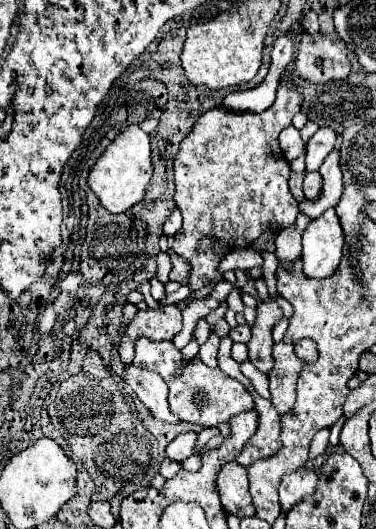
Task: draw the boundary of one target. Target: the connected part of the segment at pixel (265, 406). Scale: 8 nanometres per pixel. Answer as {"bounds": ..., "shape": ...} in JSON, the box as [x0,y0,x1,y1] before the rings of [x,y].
{"bounds":[237,376,283,466],"shape":[[[239,376],[239,382],[243,382],[243,386],[253,394],[255,400],[255,410],[259,412],[259,428],[257,434],[245,444],[245,450],[237,456],[237,464],[241,466],[251,466],[257,460],[275,456],[283,442],[281,442],[281,416],[277,414],[277,410],[273,410],[273,404],[261,396],[257,396],[257,392],[253,390],[251,382],[245,376]]]}

